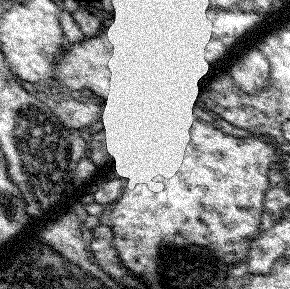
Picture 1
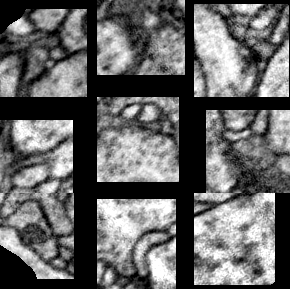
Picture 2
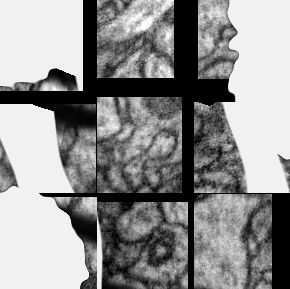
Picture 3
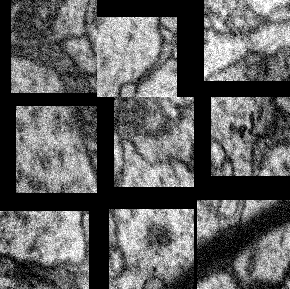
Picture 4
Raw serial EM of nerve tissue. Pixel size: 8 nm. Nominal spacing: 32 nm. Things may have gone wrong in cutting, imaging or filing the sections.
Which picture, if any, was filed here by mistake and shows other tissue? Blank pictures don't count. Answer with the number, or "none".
1

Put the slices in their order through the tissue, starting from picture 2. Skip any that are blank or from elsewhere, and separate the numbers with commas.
2, 4, 3

